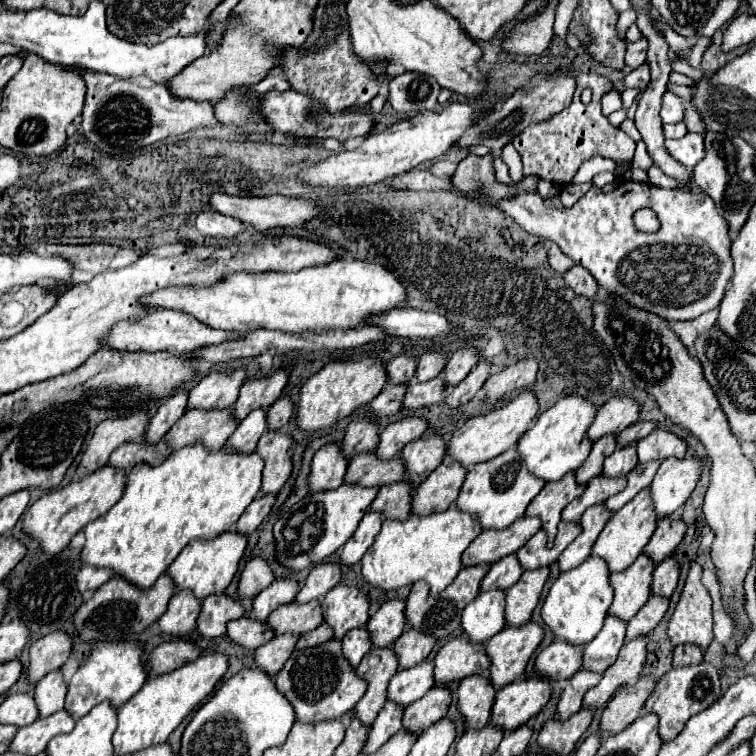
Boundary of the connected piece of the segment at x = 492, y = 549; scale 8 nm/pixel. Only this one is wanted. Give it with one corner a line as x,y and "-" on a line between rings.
522,516
512,524
512,528
504,530
482,530
482,534
464,550
462,564
494,564
500,558
518,552
536,532
540,530
540,518

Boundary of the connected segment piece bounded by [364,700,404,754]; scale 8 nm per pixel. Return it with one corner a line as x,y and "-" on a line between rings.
388,700
384,704
384,708
380,710
380,714
376,716
376,720
372,724
364,752
368,752
368,754
376,752
390,736
394,736
402,728
402,712
404,712
404,708
396,706
392,700

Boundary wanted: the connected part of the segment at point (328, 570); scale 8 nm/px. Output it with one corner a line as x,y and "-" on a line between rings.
324,562
324,564
316,564
312,568
312,572
306,578
306,584
302,586
302,590
296,596
296,602
304,604
316,598
322,598
330,588
334,588
340,582
342,576
342,568
338,562

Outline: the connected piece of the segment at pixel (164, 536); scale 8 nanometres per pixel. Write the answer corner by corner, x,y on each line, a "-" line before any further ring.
194,442
176,450
160,466
138,464
130,470
124,496
118,500
118,504
84,528
86,544
82,550
82,562
96,568
112,568
114,574
120,574
142,590
148,590
188,542
196,538
214,538
234,528
240,514
260,492
262,470
264,460
256,452
240,454
230,448
210,452
202,442

